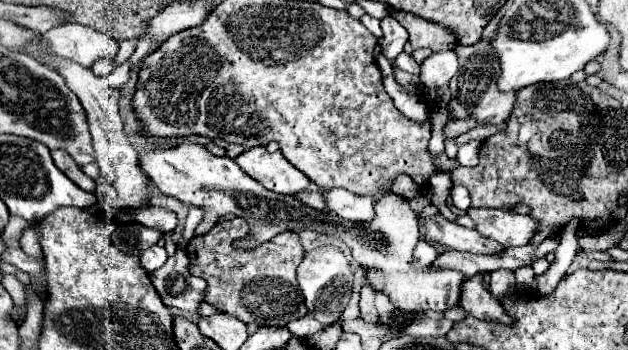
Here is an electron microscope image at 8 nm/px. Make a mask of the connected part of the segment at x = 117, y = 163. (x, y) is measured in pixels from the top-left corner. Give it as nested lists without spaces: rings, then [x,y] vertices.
[[[43,42],[41,48],[45,50],[45,54],[37,54],[35,58],[49,66],[51,70],[59,72],[65,80],[65,84],[73,90],[73,94],[79,98],[81,106],[87,112],[87,122],[89,122],[89,130],[93,136],[93,148],[95,148],[95,160],[103,170],[103,180],[111,186],[115,186],[117,190],[117,198],[113,200],[113,208],[115,210],[143,210],[149,208],[147,198],[147,176],[137,168],[137,150],[133,148],[131,140],[125,136],[123,132],[123,122],[119,118],[119,98],[121,98],[121,90],[123,84],[129,82],[129,72],[131,72],[131,62],[123,62],[119,66],[115,66],[115,70],[111,72],[111,76],[99,78],[93,76],[93,72],[89,72],[89,68],[79,66],[73,60],[63,60],[57,56],[49,56],[49,46]]]

